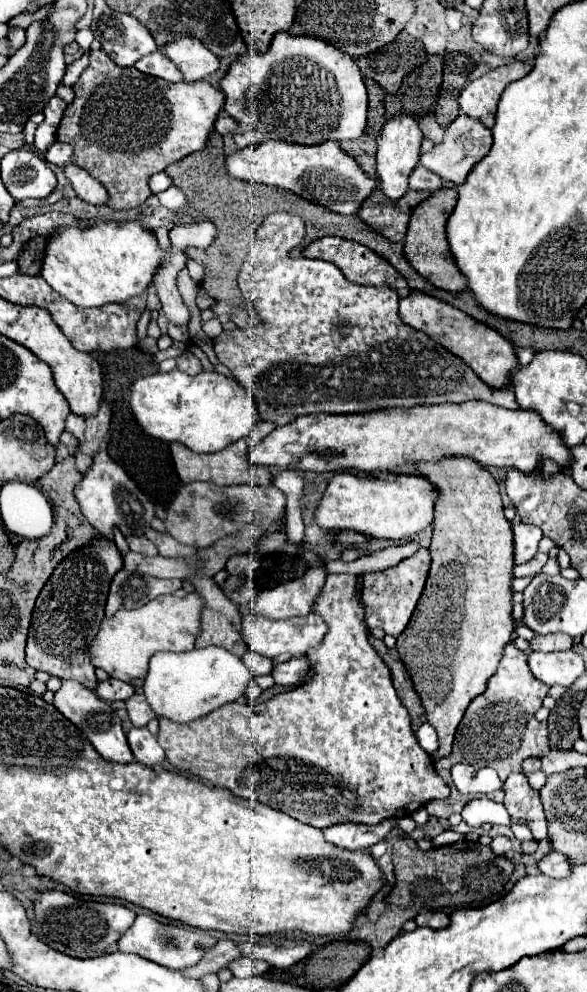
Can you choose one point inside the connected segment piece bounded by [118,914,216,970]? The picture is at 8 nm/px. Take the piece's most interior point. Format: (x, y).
(174, 947)

